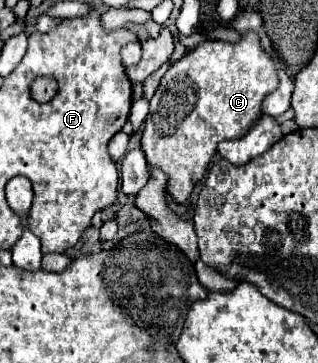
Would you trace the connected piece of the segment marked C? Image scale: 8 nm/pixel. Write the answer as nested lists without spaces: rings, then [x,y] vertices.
[[[246,34],[238,44],[224,40],[206,40],[196,48],[188,50],[172,68],[162,76],[162,82],[154,96],[150,98],[150,114],[144,122],[142,150],[150,168],[158,168],[168,176],[166,192],[178,202],[184,204],[198,180],[202,180],[206,166],[210,164],[218,142],[232,140],[242,136],[262,114],[262,100],[278,88],[276,66],[268,54],[262,52],[258,36]]]

